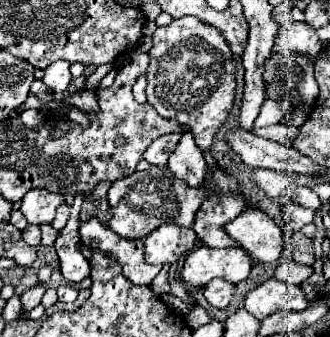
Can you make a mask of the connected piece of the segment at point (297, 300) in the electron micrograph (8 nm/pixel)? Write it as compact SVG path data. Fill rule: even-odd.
M275 277L263 281L253 291L245 295L245 309L257 317L259 321L265 319L269 313L291 309L291 311L303 311L307 307L305 293L301 287L287 285Z

